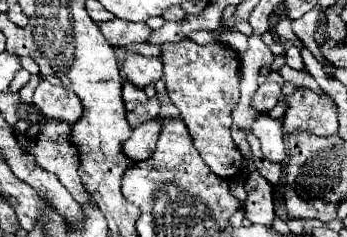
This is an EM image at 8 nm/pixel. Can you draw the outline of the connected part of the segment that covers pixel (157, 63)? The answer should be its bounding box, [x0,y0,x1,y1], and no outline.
[122,53,162,89]

